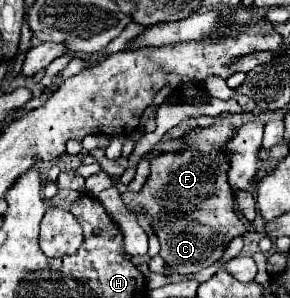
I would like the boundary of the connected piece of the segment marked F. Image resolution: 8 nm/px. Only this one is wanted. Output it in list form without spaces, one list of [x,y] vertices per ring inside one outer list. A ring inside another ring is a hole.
[[[218,121],[212,127],[196,127],[188,131],[182,137],[182,141],[188,143],[188,149],[156,155],[150,161],[150,175],[142,191],[126,191],[120,195],[126,209],[134,215],[144,211],[152,231],[156,231],[156,225],[160,225],[164,217],[194,217],[194,221],[216,229],[216,233],[224,237],[224,245],[228,245],[234,237],[244,237],[246,227],[234,209],[234,191],[228,185],[230,161],[228,153],[224,151],[228,139],[234,137],[234,131],[234,123],[228,121]]]

